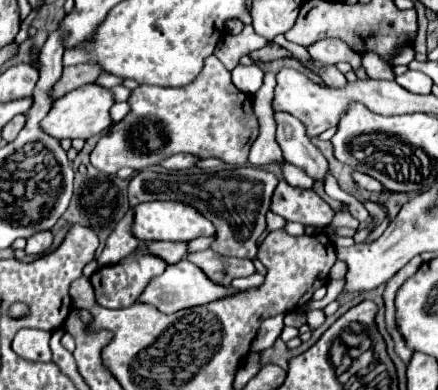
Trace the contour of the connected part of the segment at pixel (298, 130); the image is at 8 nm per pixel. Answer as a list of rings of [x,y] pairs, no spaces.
[[[275,112],[277,144],[283,150],[283,158],[295,166],[301,166],[313,180],[323,180],[327,172],[327,160],[317,146],[311,144],[305,126],[285,112]]]

